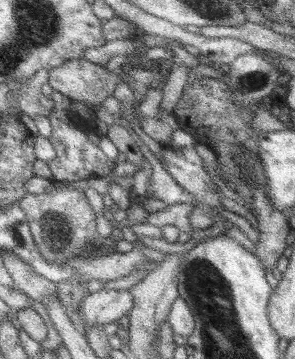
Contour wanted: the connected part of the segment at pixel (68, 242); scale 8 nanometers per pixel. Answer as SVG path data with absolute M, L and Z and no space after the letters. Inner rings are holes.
M60 187L38 195L27 192L18 203L41 256L49 262L62 264L69 258L79 256L79 252L97 238L95 212L81 189Z

